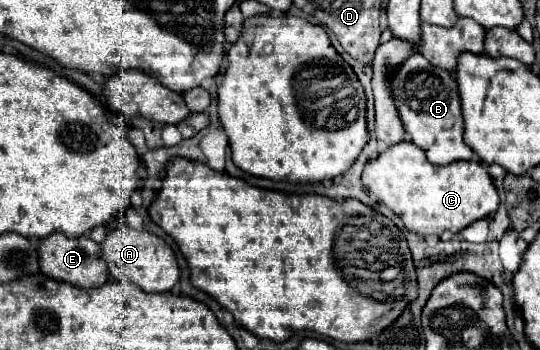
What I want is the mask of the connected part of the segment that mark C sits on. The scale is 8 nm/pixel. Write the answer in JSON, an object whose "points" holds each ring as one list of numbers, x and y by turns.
{"points":[[407,140,387,148,375,160,369,160,361,180,381,204,391,208,403,220,409,232,421,236,441,236,445,230,461,232,471,222,487,218,499,208,499,194,483,164,457,160,447,166,435,166,425,158,421,148]]}

